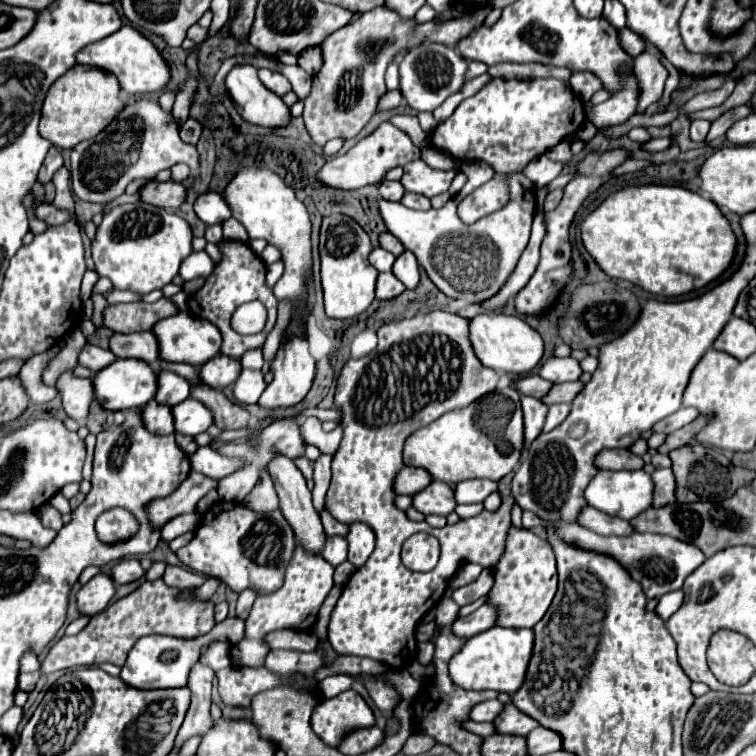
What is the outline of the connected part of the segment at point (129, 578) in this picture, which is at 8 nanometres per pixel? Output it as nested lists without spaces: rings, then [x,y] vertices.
[[[131,558],[131,560],[119,560],[113,568],[111,568],[111,578],[117,584],[127,584],[133,582],[137,578],[141,578],[145,574],[145,570],[141,568],[139,560]]]

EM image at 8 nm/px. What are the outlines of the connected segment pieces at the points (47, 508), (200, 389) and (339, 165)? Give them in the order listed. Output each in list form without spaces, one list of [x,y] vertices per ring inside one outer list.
[[[45,504],[45,506],[39,510],[39,520],[41,520],[43,526],[53,528],[53,530],[61,530],[61,526],[63,526],[59,510],[55,510],[51,504]]]
[[[201,380],[197,386],[191,386],[191,396],[213,410],[215,426],[219,426],[221,430],[245,428],[249,422],[249,412],[243,406],[231,402],[221,390],[215,390]]]
[[[383,122],[377,126],[377,130],[373,134],[361,138],[347,154],[327,160],[317,170],[315,178],[323,186],[329,186],[335,190],[357,190],[367,184],[379,182],[387,170],[391,170],[395,166],[405,166],[407,162],[417,160],[419,156],[421,156],[421,150],[411,142],[411,138],[403,130],[395,128],[391,122]]]

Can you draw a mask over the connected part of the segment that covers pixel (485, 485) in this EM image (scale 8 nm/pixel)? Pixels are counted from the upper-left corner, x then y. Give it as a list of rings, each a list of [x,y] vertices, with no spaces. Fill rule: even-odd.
[[[465,480],[455,486],[455,498],[457,504],[473,504],[473,502],[483,502],[495,490],[497,482],[493,480]]]

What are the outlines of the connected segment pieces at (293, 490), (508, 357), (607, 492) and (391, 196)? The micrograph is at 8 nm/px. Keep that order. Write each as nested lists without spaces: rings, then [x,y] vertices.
[[[275,454],[273,460],[267,464],[267,470],[269,470],[269,474],[275,482],[275,490],[279,494],[279,510],[287,518],[287,522],[291,524],[299,544],[303,544],[303,548],[307,548],[309,552],[321,552],[321,548],[325,544],[323,526],[321,526],[319,514],[315,512],[315,508],[311,504],[311,490],[307,488],[301,470],[295,466],[293,460],[285,458],[283,454]]]
[[[479,314],[471,320],[471,344],[483,366],[505,374],[529,374],[543,358],[543,338],[523,318],[507,314]]]
[[[601,470],[587,486],[585,498],[587,498],[589,506],[593,506],[609,516],[633,520],[635,516],[639,516],[641,512],[645,512],[647,508],[653,506],[653,490],[655,490],[655,484],[651,484],[651,476],[645,470],[635,470],[635,472]]]
[[[383,180],[379,192],[381,192],[381,196],[383,196],[385,200],[399,202],[399,200],[403,198],[403,194],[405,194],[405,188],[403,188],[401,182],[389,182],[389,180]]]

